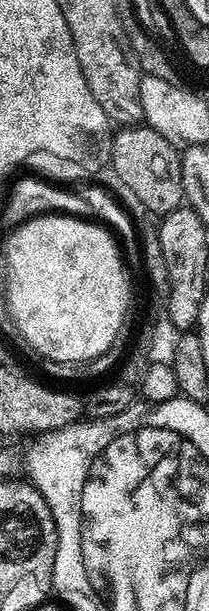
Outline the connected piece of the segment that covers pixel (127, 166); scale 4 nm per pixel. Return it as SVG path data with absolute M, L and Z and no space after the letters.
M148 125L120 128L112 138L110 168L113 167L118 181L124 182L140 203L157 217L167 216L184 202L181 161L178 148Z

